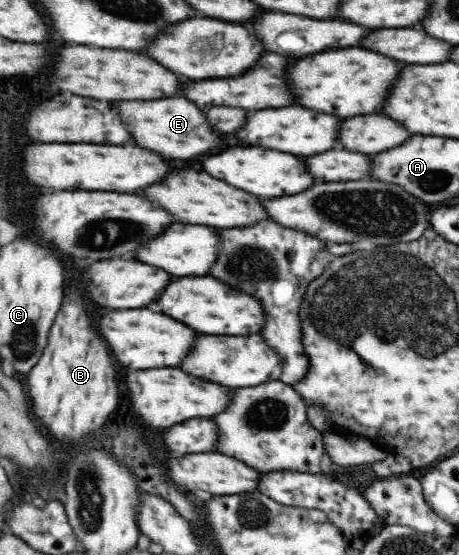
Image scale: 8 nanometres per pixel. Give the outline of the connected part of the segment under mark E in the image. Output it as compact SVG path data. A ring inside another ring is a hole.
M183 97L157 101L117 101L117 111L121 111L121 123L133 131L135 143L141 143L141 147L149 147L165 157L193 159L195 155L221 151L227 145L227 137L211 131L205 113Z

